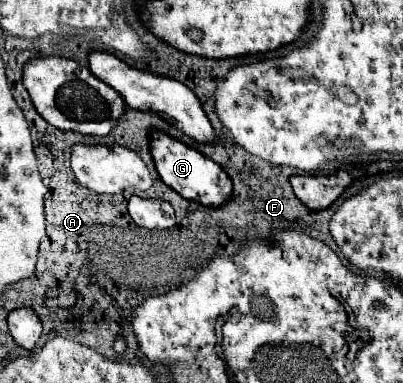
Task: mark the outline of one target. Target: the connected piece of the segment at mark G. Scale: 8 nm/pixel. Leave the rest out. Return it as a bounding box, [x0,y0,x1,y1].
[150,132,232,206]

